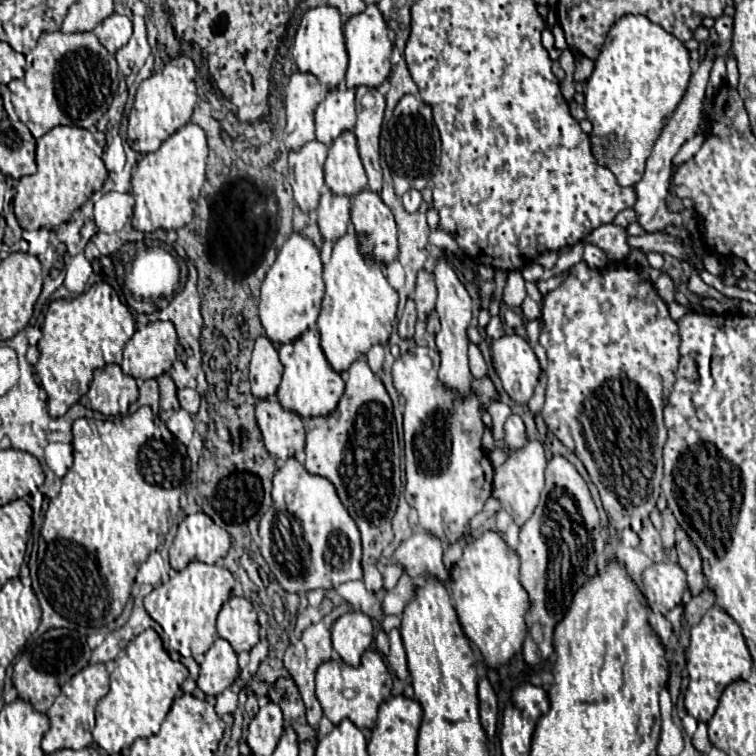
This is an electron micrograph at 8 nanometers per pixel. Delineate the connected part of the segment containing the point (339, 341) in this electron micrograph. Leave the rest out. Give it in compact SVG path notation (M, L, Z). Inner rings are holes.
M348 231L334 243L332 257L324 265L326 295L318 317L322 351L334 371L344 373L350 363L364 357L374 343L386 343L396 321L398 293L390 287L382 263L360 251L360 233Z

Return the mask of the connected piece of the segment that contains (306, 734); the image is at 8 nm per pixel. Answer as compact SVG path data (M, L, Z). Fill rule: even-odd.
M278 679L270 689L270 699L282 707L284 721L292 725L298 733L298 739L310 739L316 733L306 725L304 703L292 679Z

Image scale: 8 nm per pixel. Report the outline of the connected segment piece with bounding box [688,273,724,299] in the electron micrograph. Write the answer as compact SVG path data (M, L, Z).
M692 273L692 275L690 275L688 287L690 287L690 291L696 293L696 295L710 295L710 297L716 297L716 299L724 299L724 295L720 295L716 289L708 287L708 285L698 277L698 273Z

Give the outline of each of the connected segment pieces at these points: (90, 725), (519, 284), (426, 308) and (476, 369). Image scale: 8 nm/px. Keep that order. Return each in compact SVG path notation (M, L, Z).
M102 663L88 665L78 671L64 687L62 693L56 697L54 705L48 711L50 729L42 739L42 751L46 755L60 751L60 749L84 749L92 743L92 729L95 727L95 711L98 699L108 693L108 671Z
M512 271L508 275L508 283L504 287L504 303L506 305L522 305L524 297L526 297L524 279L522 279L520 271Z
M422 269L416 279L416 291L414 291L414 303L418 309L418 319L426 321L430 311L434 309L436 303L436 285L432 279L432 273Z
M470 343L468 355L470 355L470 371L472 371L472 375L474 375L476 379L484 379L484 377L488 375L488 365L486 365L480 349Z

